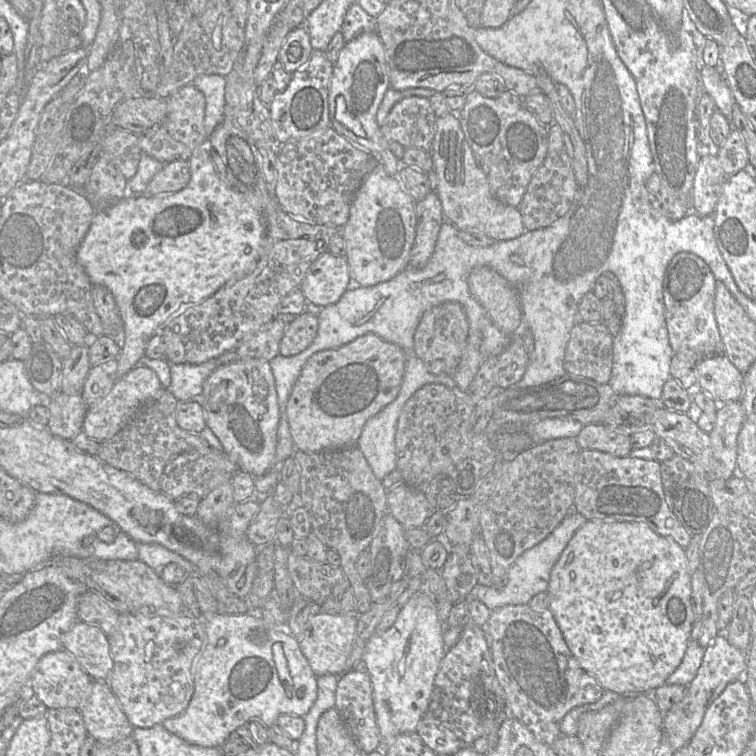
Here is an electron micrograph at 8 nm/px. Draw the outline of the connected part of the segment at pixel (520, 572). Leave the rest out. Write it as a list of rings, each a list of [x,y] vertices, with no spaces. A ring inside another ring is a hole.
[[[576,511],[567,514],[560,524],[541,542],[524,551],[511,565],[508,572],[508,582],[502,589],[493,586],[477,584],[465,597],[467,600],[478,599],[491,611],[505,605],[527,604],[533,596],[541,592],[547,592],[550,573],[559,559],[561,553],[567,546],[574,533],[587,521],[587,519]]]

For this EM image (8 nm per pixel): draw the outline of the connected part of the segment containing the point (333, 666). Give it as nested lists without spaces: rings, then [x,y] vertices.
[[[319,612],[310,619],[302,639],[297,640],[302,654],[316,677],[327,674],[340,676],[346,671],[346,663],[352,650],[357,624],[357,613]]]

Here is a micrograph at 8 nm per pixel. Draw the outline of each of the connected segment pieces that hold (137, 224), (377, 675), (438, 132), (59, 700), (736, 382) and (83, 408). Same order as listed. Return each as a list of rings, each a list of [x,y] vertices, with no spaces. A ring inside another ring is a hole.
[[[210,140],[197,147],[190,158],[191,179],[184,189],[175,193],[163,193],[159,195],[126,196],[112,207],[95,212],[90,228],[77,250],[78,262],[88,274],[92,285],[100,284],[111,291],[121,315],[124,337],[123,346],[116,357],[118,362],[118,378],[134,368],[138,360],[144,356],[147,342],[156,334],[159,326],[165,324],[169,319],[180,315],[186,308],[203,302],[228,281],[241,279],[251,274],[256,269],[260,255],[262,254],[265,226],[261,215],[248,203],[240,192],[231,188],[218,176],[210,154]]]
[[[412,593],[392,627],[382,634],[374,633],[367,642],[362,660],[371,680],[381,748],[391,745],[400,734],[416,732],[429,707],[434,679],[447,652],[442,637],[442,623],[430,598]]]
[[[448,112],[436,119],[431,155],[433,170],[438,177],[436,192],[442,205],[443,221],[444,218],[448,219],[459,230],[482,232],[495,242],[518,238],[526,231],[519,210],[501,202],[491,192],[486,175],[474,158],[455,112]]]
[[[61,649],[39,660],[29,683],[29,693],[35,695],[48,710],[81,710],[91,693],[93,682],[94,680],[83,670],[77,660]]]
[[[725,354],[699,361],[695,373],[697,388],[710,395],[718,404],[741,401],[744,374]]]
[[[59,392],[52,396],[48,408],[48,429],[54,435],[71,440],[83,430],[83,421],[89,407],[81,394]]]

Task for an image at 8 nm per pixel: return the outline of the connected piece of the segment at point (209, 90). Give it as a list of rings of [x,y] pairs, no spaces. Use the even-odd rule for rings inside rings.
[[[217,74],[200,75],[192,84],[205,96],[204,125],[206,134],[210,137],[224,119],[226,78]]]

